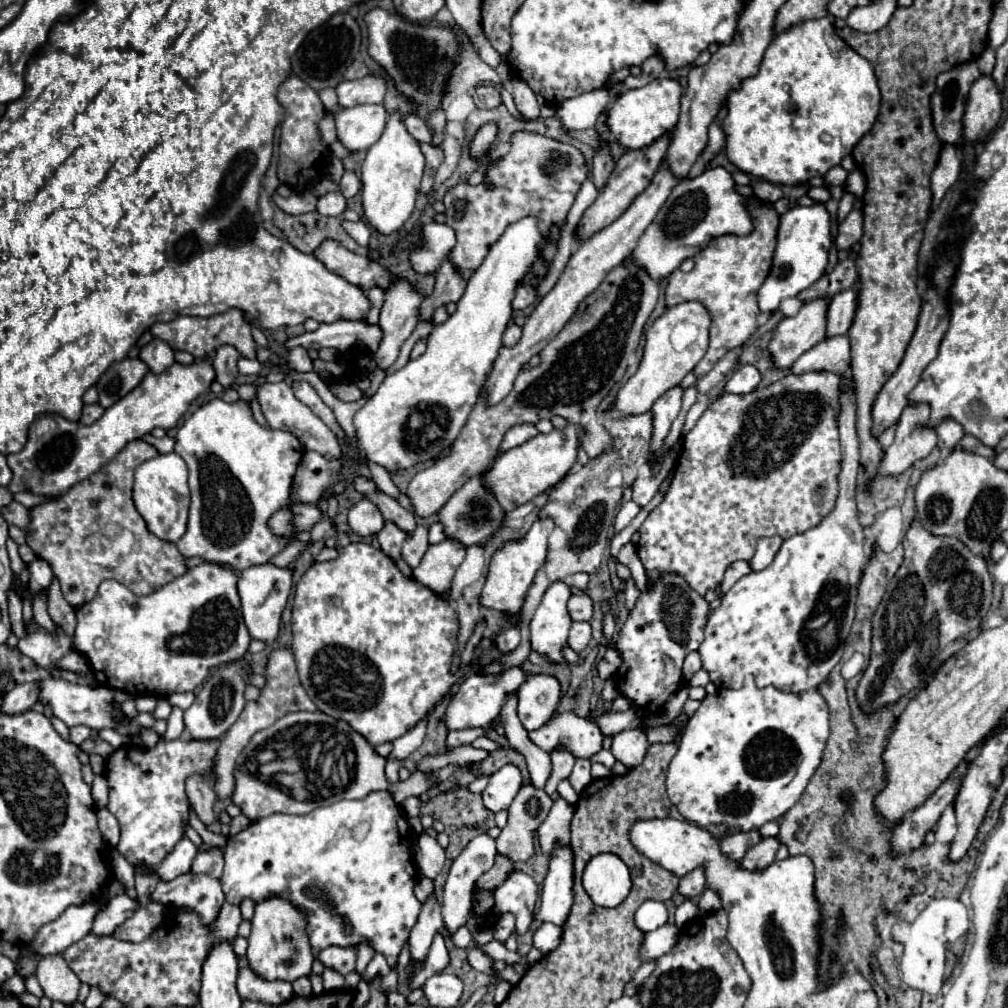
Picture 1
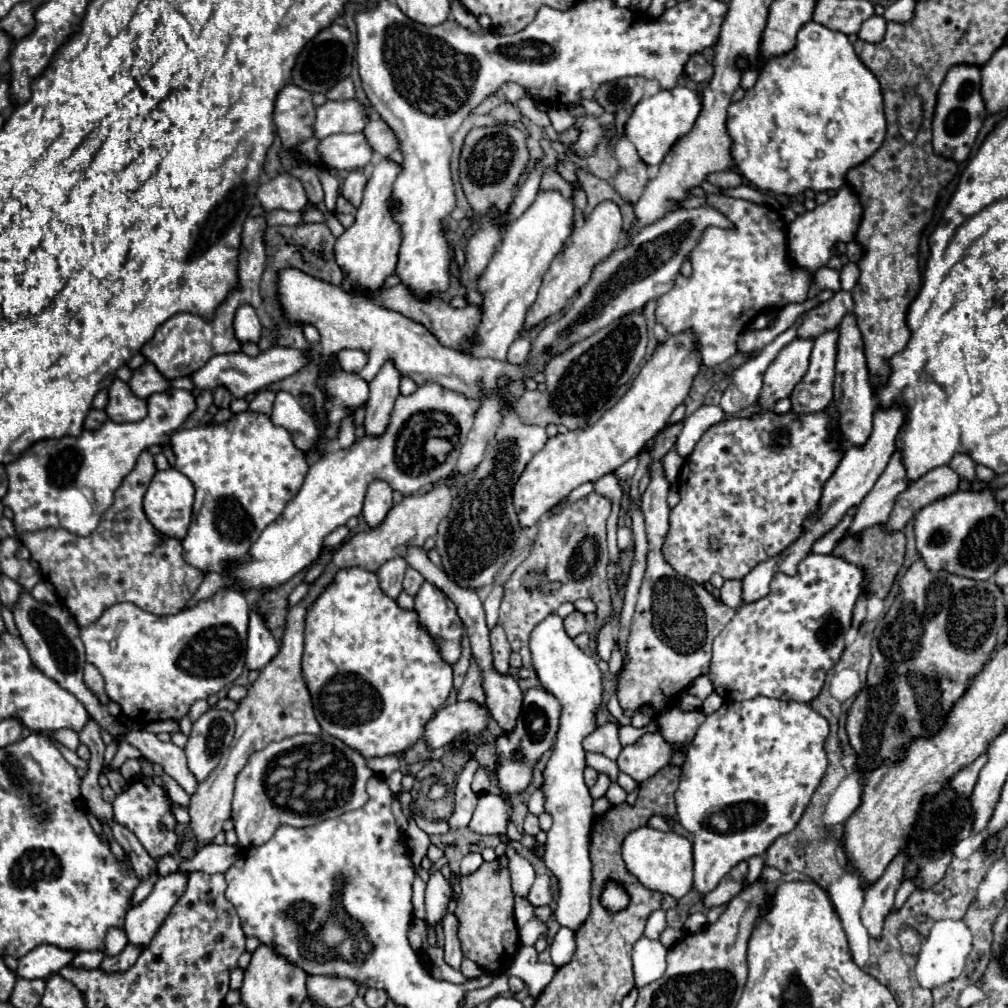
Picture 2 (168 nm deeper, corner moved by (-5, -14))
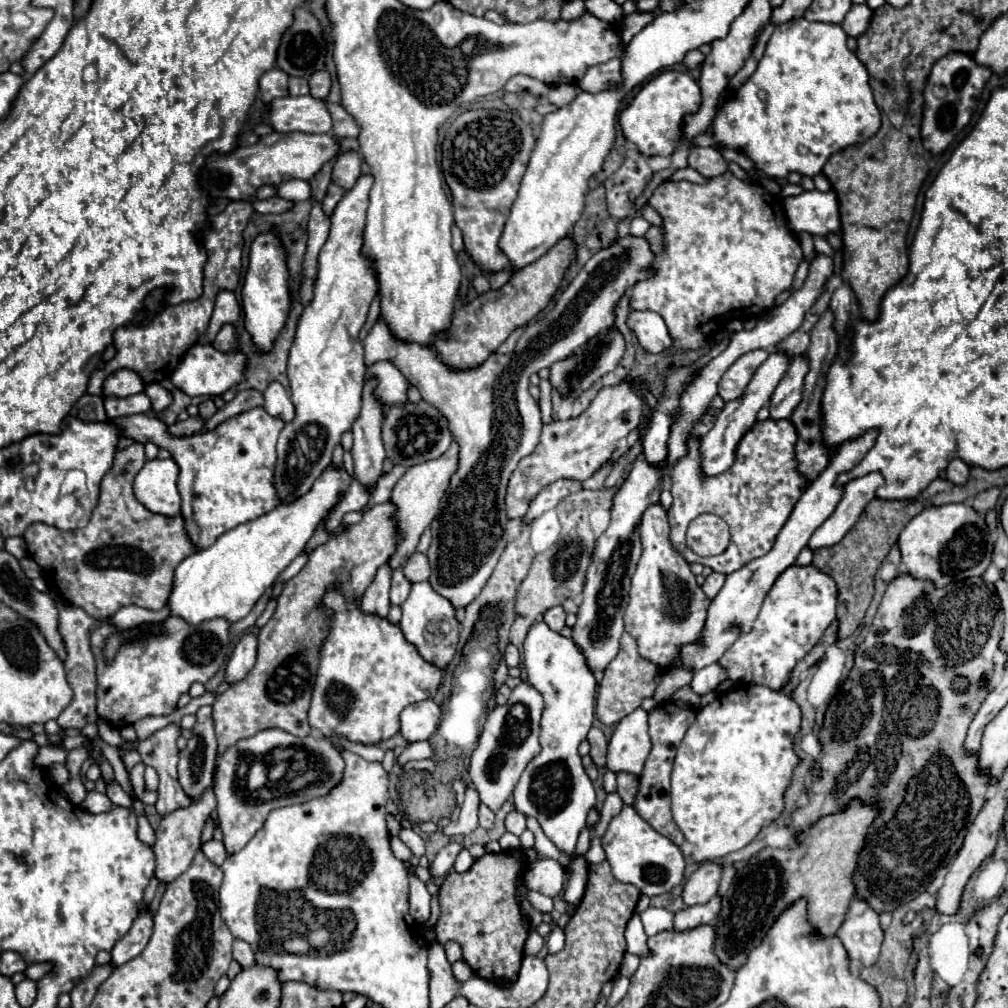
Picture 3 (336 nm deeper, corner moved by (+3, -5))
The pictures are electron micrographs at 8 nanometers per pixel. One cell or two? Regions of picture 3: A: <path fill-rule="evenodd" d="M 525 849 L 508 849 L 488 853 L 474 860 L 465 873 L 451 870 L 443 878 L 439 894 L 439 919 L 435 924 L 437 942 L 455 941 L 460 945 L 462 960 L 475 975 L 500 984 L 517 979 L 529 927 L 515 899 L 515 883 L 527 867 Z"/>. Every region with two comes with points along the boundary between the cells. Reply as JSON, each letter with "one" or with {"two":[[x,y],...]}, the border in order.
{"A":"one"}

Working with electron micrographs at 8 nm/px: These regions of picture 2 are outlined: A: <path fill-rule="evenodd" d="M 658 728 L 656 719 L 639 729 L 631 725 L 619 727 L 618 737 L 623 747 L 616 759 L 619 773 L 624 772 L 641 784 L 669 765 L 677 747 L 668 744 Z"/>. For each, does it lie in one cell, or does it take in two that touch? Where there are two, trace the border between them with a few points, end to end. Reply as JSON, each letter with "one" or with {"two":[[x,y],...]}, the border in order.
{"A":{"two":[[657,732],[646,731],[634,743],[629,743],[623,747]]}}

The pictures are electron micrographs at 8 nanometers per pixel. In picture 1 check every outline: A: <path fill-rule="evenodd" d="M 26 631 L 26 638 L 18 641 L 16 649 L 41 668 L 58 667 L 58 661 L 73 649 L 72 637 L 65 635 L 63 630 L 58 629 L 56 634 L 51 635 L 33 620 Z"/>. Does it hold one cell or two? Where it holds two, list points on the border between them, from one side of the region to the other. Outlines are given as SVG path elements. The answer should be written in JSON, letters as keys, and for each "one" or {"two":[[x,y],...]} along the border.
{"A":"one"}

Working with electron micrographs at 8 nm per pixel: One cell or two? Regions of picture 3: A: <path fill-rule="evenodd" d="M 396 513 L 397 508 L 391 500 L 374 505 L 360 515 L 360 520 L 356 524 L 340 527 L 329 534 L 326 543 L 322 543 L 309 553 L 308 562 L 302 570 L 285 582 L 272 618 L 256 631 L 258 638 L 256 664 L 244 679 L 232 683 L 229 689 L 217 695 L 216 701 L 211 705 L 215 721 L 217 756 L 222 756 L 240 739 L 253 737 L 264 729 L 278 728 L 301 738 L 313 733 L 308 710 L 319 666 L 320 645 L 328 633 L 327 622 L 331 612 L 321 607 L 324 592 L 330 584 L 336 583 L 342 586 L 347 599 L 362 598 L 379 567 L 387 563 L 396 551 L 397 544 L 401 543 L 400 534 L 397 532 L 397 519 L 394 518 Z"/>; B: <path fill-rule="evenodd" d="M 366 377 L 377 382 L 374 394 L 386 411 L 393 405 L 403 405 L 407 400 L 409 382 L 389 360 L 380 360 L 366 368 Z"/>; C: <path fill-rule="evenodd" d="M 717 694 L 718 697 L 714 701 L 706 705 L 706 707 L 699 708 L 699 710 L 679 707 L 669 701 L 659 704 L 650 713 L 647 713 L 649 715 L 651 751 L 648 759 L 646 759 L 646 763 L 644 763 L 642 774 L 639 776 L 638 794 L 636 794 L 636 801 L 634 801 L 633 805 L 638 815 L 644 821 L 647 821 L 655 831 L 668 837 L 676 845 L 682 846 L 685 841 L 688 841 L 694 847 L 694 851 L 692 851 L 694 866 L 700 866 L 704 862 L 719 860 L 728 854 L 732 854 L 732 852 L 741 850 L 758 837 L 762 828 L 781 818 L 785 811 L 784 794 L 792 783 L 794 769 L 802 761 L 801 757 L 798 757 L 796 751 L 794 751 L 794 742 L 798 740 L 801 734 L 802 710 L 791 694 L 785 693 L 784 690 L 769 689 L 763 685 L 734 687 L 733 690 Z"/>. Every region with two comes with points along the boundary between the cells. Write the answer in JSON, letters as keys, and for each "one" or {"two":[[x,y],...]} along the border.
{"A":"one","B":"one","C":{"two":[[697,710],[695,719],[685,730],[679,742],[670,773],[671,815],[685,840]]}}

